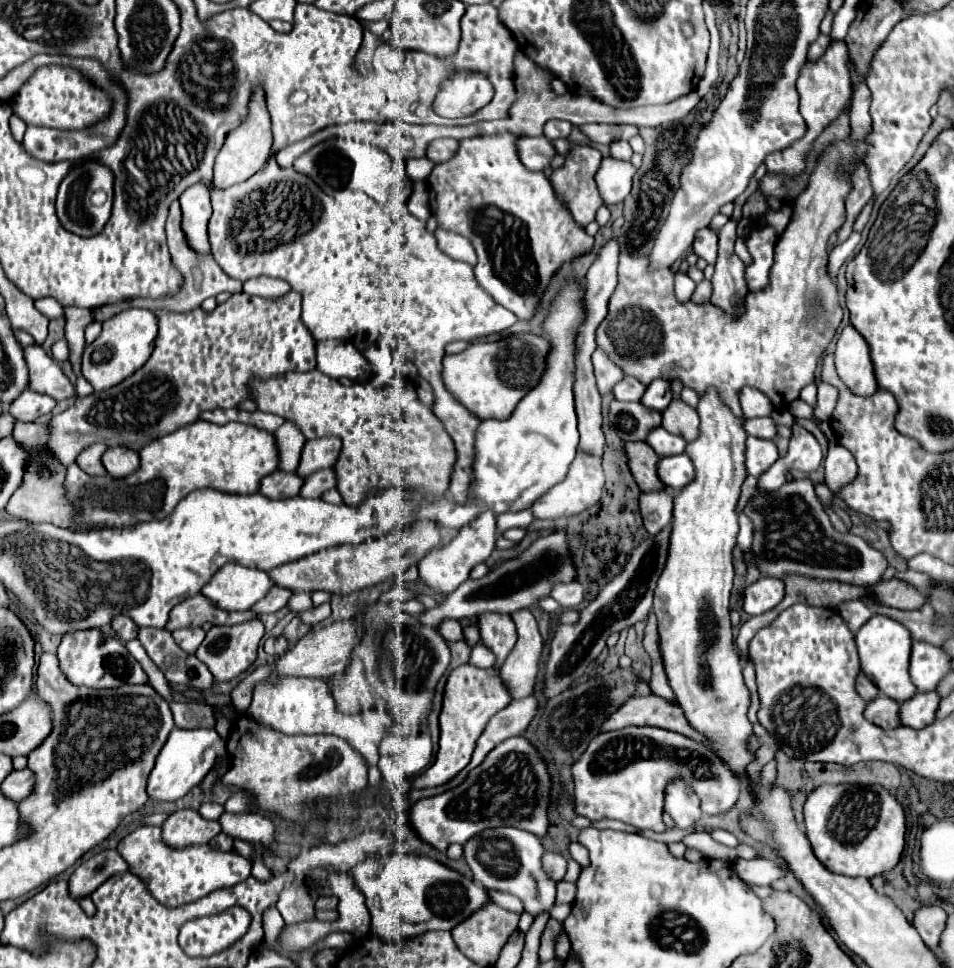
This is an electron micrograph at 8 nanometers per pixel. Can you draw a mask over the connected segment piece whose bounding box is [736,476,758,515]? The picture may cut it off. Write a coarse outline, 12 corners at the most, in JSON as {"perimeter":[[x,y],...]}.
{"perimeter":[[746,476],[736,508],[738,515],[743,512],[758,478]]}

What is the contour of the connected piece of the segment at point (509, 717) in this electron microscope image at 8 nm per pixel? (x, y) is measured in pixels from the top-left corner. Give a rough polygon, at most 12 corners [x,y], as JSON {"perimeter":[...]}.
{"perimeter":[[536,696],[512,700],[476,742],[468,774],[502,740],[522,734],[538,712]]}

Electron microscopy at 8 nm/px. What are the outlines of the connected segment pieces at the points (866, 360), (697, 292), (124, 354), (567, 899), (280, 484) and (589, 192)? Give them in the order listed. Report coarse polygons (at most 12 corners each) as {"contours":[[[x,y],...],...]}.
{"contours":[[[852,326],[836,342],[836,372],[852,394],[876,392],[868,344]],[[704,279],[696,285],[691,300],[710,301],[712,284]],[[122,310],[84,348],[82,376],[96,392],[150,358],[150,310]],[[558,882],[556,904],[572,904],[574,882]],[[276,470],[262,478],[266,498],[298,496],[302,478]],[[572,146],[550,182],[580,226],[604,204],[594,180],[602,154]]]}

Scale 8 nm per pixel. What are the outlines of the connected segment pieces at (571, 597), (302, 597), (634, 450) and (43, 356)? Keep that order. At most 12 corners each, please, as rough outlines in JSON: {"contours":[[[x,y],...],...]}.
{"contours":[[[560,584],[550,594],[562,608],[578,608],[584,588]],[[294,594],[288,610],[308,610],[308,594]],[[626,442],[628,468],[640,492],[660,490],[660,458],[646,442]],[[42,346],[24,348],[30,388],[54,400],[76,390]]]}

